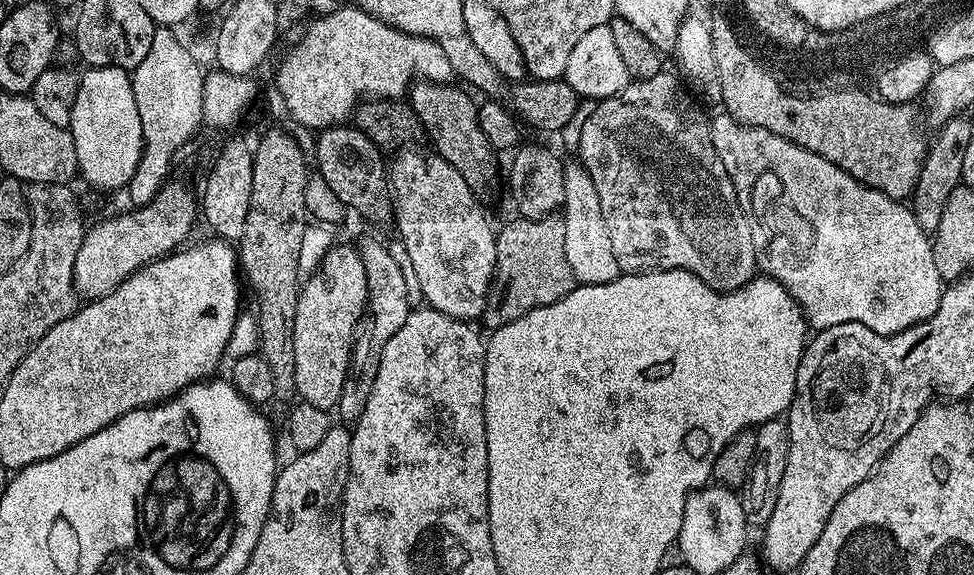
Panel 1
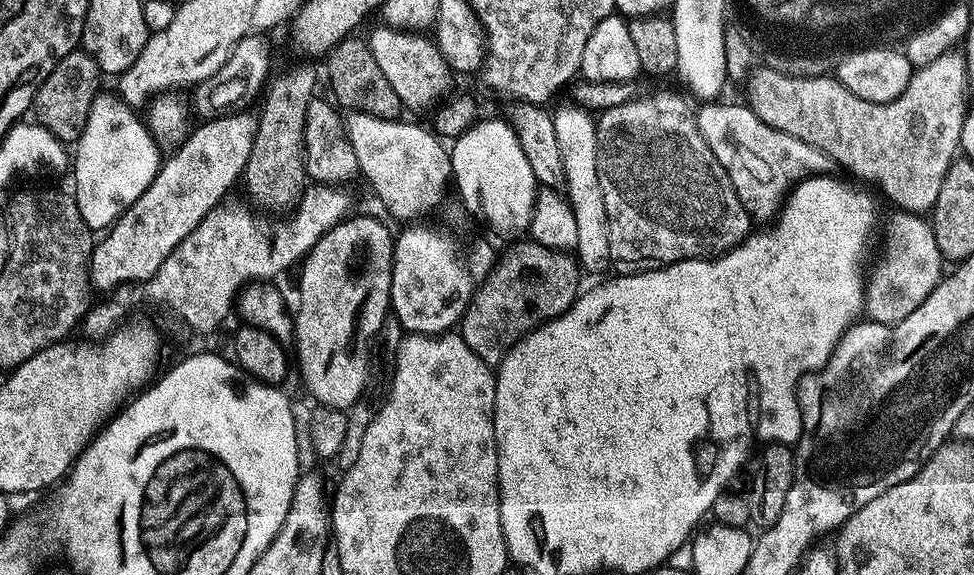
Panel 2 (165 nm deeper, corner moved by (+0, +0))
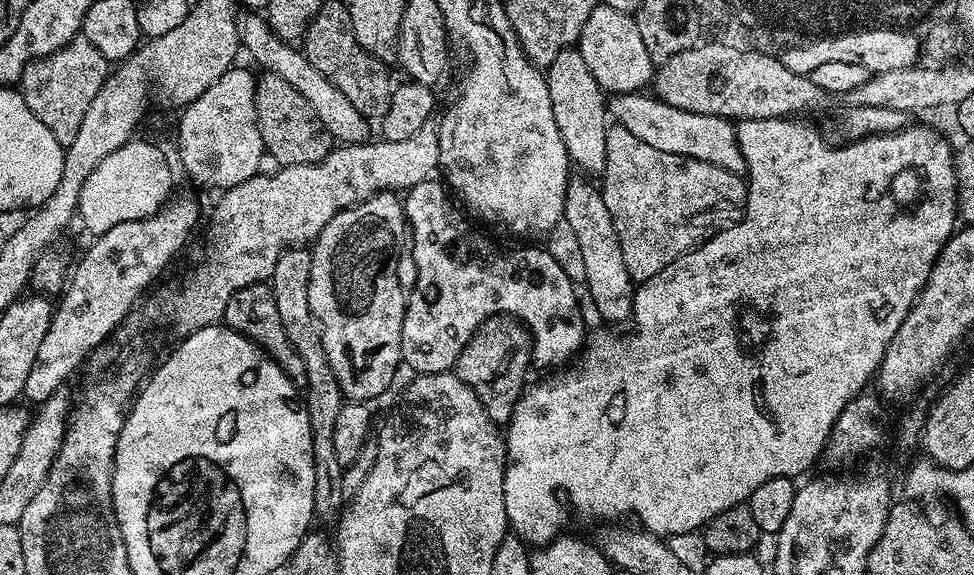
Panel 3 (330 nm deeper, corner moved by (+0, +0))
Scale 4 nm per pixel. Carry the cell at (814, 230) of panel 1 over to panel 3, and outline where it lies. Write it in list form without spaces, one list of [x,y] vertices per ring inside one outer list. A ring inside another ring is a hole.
[[[617,92],[607,101],[606,111],[619,127],[630,130],[634,138],[642,138],[646,146],[654,146],[654,150],[666,150],[666,154],[682,154],[695,160],[701,160],[707,164],[713,164],[719,168],[725,168],[737,174],[745,171],[744,159],[740,153],[740,147],[736,141],[736,129],[731,119],[707,116],[706,114],[694,114],[683,112],[669,104],[663,104],[653,95],[644,96],[640,92]]]

